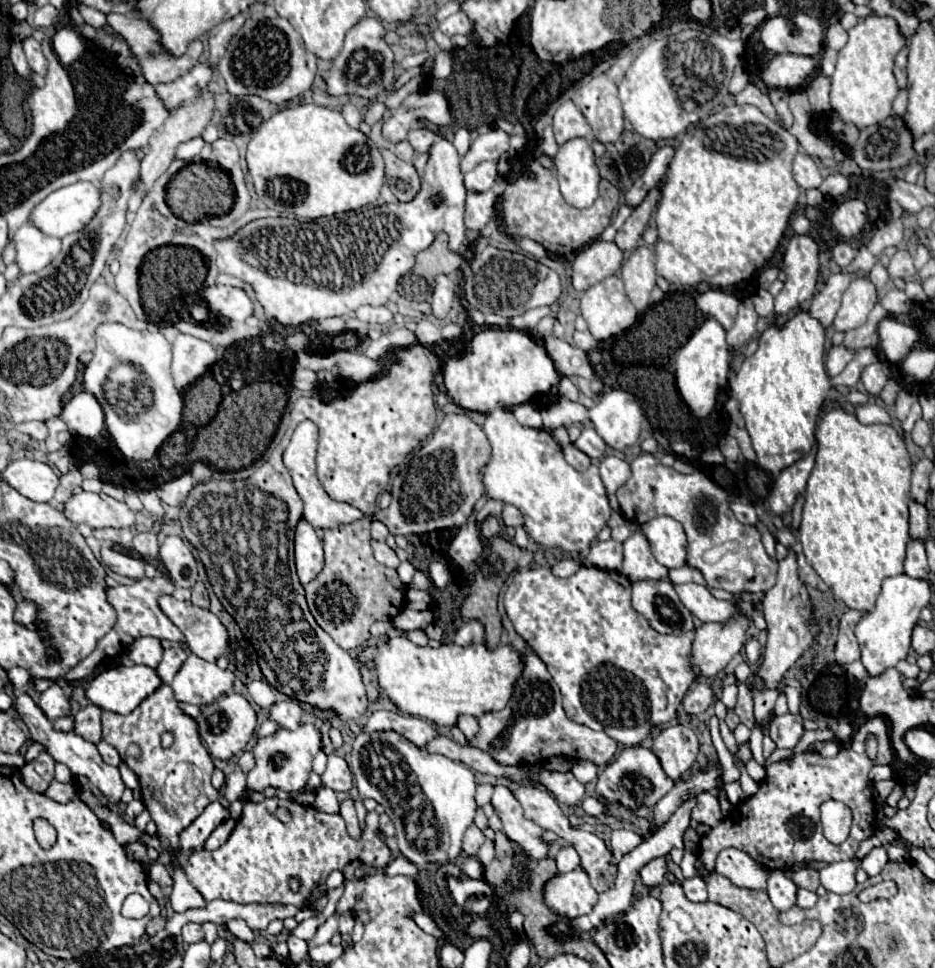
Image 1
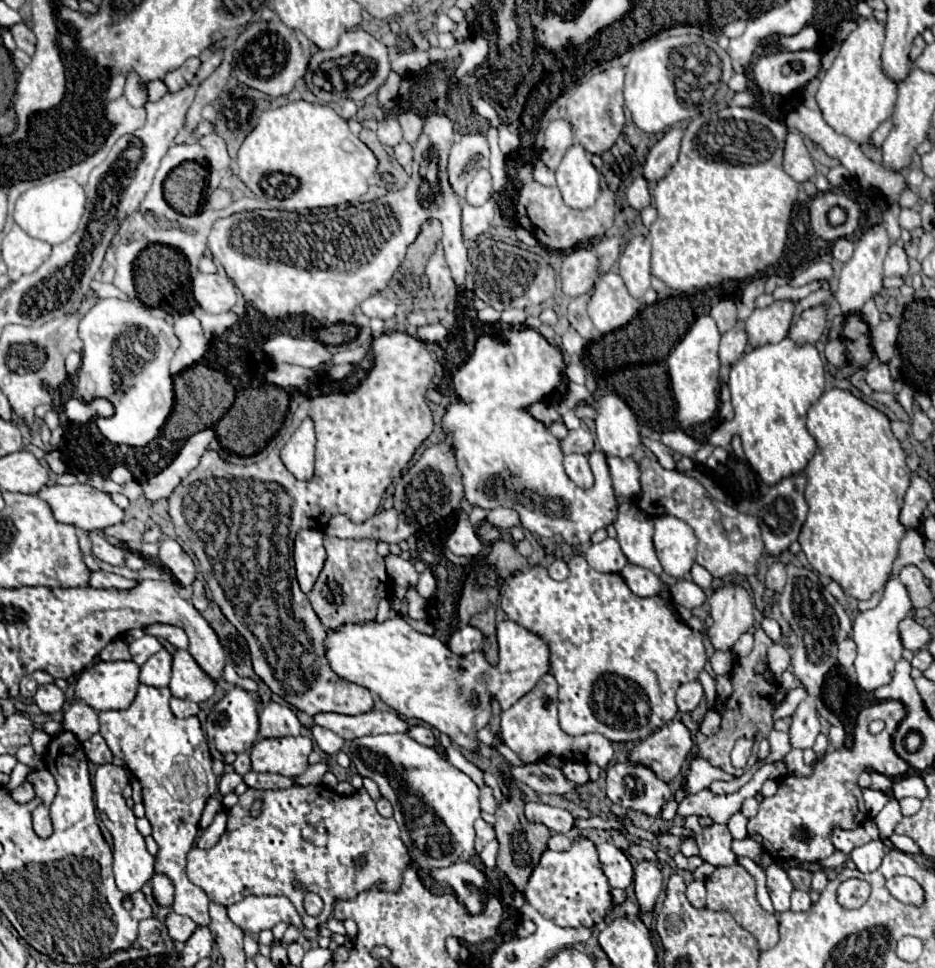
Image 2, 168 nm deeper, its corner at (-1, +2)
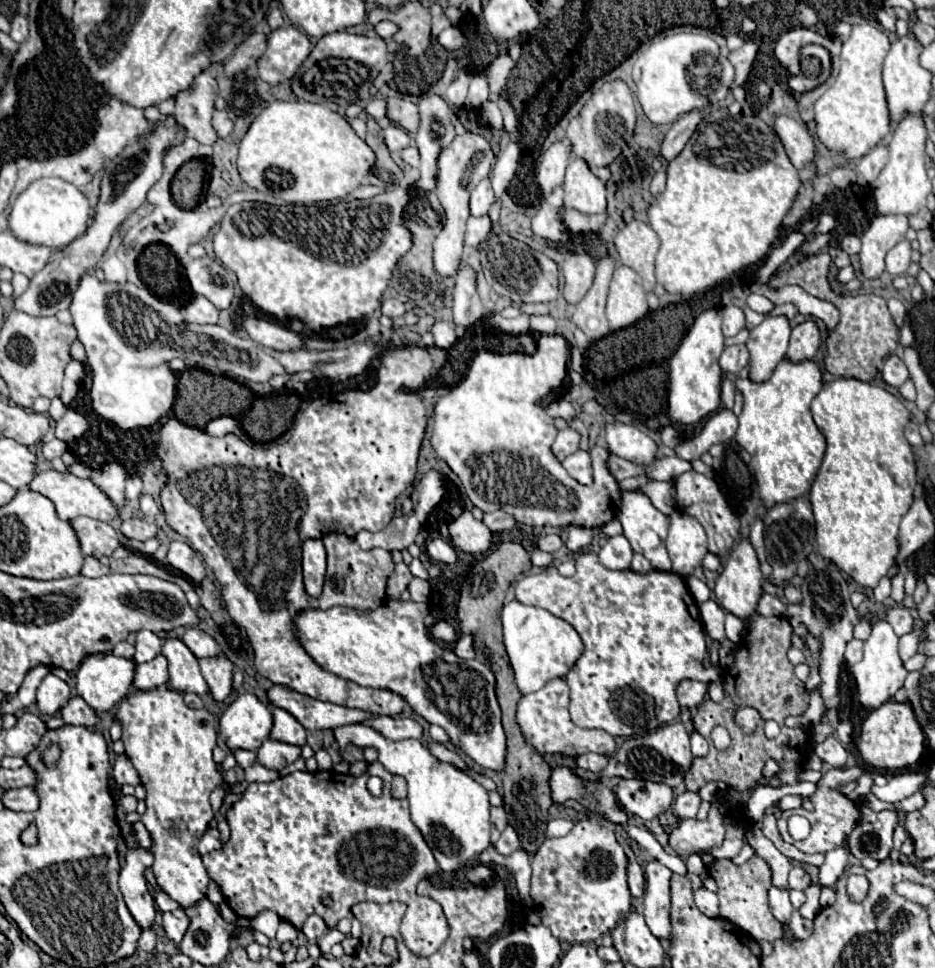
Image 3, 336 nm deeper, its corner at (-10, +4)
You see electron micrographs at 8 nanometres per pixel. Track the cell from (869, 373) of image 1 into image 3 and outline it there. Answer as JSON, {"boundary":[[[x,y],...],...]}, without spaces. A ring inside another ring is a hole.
{"boundary":[[[889,355],[881,367],[881,377],[891,387],[901,387],[909,379],[909,371],[905,363],[897,355]]]}

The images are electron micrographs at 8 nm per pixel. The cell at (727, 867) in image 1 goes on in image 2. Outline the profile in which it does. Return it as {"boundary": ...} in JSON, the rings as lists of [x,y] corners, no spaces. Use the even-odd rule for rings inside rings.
{"boundary":[[[692,815],[692,817],[686,817],[684,827],[690,829],[692,835],[696,837],[696,845],[698,845],[700,855],[702,855],[702,859],[706,863],[712,863],[716,867],[720,867],[720,865],[734,865],[736,855],[730,849],[732,835],[730,835],[726,825],[712,823],[708,827],[702,827],[698,823],[698,817]]]}

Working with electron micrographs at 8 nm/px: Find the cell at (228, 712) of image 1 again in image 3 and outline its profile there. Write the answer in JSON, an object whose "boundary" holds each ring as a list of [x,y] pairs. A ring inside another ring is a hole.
{"boundary":[[[239,693],[219,719],[219,735],[231,751],[259,749],[269,737],[271,727],[271,711],[253,693]]]}

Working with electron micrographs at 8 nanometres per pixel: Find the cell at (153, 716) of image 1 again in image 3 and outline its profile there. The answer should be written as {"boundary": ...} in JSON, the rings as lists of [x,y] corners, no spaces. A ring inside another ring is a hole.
{"boundary":[[[163,685],[155,689],[131,689],[131,693],[119,703],[113,719],[123,727],[121,741],[125,745],[125,755],[131,759],[141,777],[141,783],[147,789],[147,811],[141,821],[155,841],[155,845],[151,847],[151,853],[155,855],[155,863],[151,867],[155,879],[171,899],[175,899],[183,909],[189,909],[205,897],[209,887],[209,875],[201,863],[197,845],[207,831],[209,821],[213,819],[209,795],[213,789],[223,785],[223,777],[217,771],[217,763],[213,761],[213,749],[217,747],[215,717],[207,709],[189,709],[183,703],[183,695],[179,691]]]}

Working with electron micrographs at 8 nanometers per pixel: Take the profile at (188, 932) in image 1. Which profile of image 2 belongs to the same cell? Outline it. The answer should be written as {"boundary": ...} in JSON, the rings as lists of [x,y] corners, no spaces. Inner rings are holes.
{"boundary":[[[168,913],[168,917],[164,919],[164,925],[168,929],[168,935],[172,941],[186,941],[190,937],[190,931],[194,931],[196,923],[190,917],[178,915],[178,913]]]}

